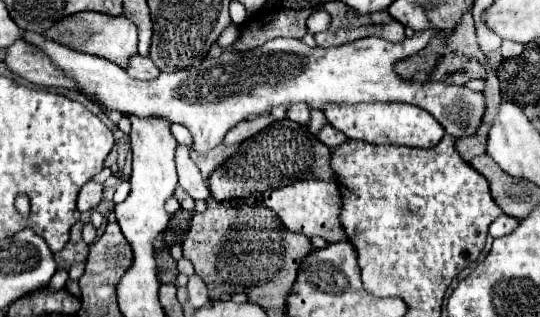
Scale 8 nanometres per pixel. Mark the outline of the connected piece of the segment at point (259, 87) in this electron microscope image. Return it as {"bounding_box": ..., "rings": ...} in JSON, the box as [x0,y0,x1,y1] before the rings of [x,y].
{"bounding_box":[24,30,486,153],"rings":[[[424,30],[416,32],[414,38],[404,38],[402,42],[362,38],[332,48],[310,48],[302,40],[270,40],[248,52],[224,50],[218,58],[206,58],[200,68],[172,74],[162,72],[154,80],[132,80],[118,64],[68,50],[40,34],[26,32],[24,40],[40,46],[52,62],[56,62],[66,74],[72,74],[78,88],[90,94],[96,102],[106,108],[120,110],[122,114],[134,114],[140,118],[164,116],[172,122],[180,122],[192,134],[192,148],[206,153],[216,148],[224,140],[224,134],[240,120],[270,114],[276,106],[290,108],[300,102],[314,108],[322,108],[332,102],[408,102],[430,112],[442,128],[456,138],[476,134],[486,110],[482,92],[442,82],[418,84],[414,80],[402,80],[394,70],[396,62],[420,52],[436,34],[436,30]]]}

